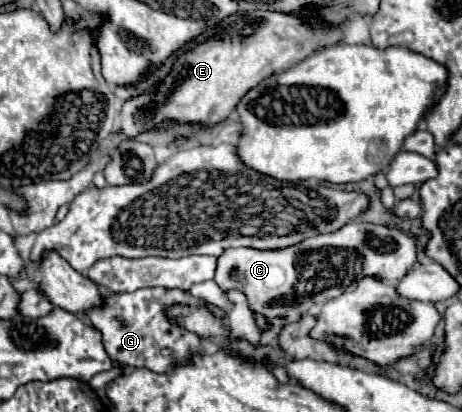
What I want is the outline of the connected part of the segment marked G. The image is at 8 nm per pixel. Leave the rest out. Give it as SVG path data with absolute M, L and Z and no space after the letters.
M142 288L134 294L106 292L102 304L98 308L88 310L84 316L90 322L90 326L102 334L102 344L112 360L120 362L126 368L148 368L152 372L164 374L176 366L190 364L194 354L202 354L202 338L184 330L180 324L168 320L166 310L174 304L208 308L214 316L226 318L226 314L220 308L208 304L202 298L194 298L190 292L182 292L178 288Z

